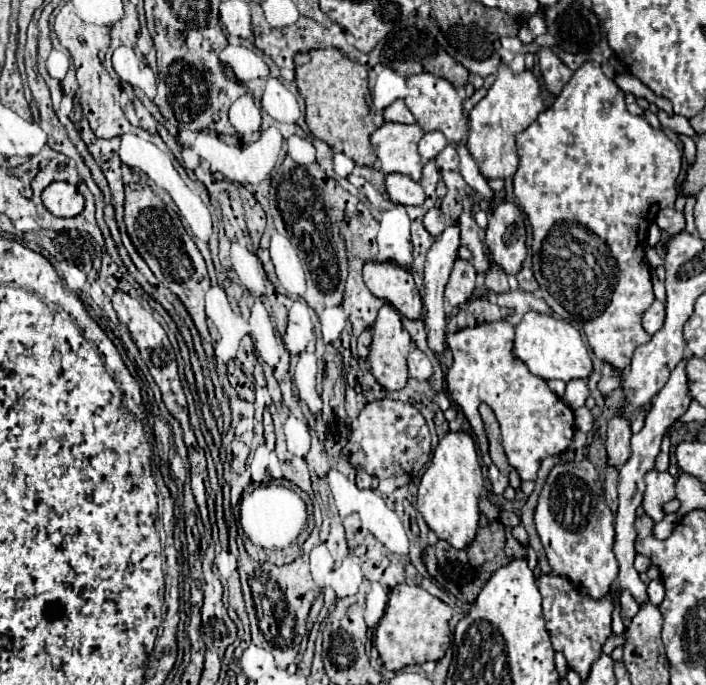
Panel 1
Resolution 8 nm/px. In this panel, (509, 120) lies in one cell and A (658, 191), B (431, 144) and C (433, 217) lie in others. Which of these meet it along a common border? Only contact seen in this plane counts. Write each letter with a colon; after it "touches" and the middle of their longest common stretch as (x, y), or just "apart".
A: touches (516, 139)
B: apart
C: apart

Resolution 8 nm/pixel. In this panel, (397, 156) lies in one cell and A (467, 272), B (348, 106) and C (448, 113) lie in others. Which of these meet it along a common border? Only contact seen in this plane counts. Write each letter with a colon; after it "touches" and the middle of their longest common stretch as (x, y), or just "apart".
A: apart
B: touches (372, 145)
C: touches (420, 127)

